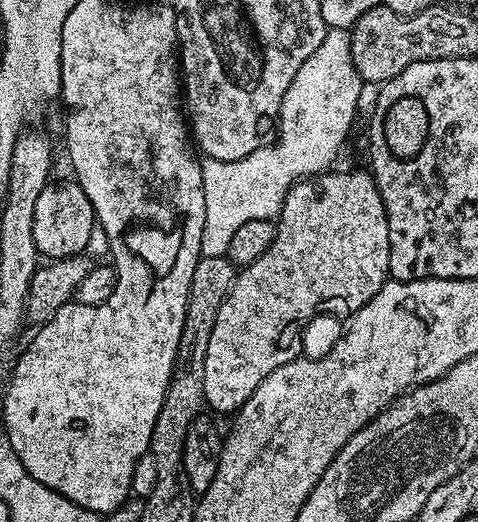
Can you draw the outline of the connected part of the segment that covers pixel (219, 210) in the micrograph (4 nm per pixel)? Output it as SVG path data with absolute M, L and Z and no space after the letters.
M209 157L201 160L204 181L204 233L202 255L220 257L228 249L236 229L248 221L274 219L281 212L286 194L278 195L278 183L270 179L270 171L254 171L250 163L237 159L229 163Z

